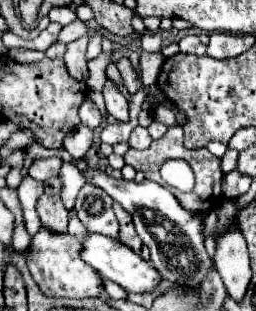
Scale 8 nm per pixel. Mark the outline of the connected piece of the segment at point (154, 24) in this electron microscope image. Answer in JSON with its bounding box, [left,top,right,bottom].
[144,17,172,33]

